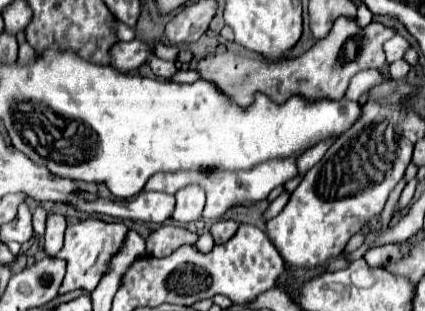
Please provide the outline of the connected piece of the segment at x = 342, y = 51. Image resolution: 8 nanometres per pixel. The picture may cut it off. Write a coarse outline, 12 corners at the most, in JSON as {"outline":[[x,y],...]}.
{"outline":[[338,18],[298,58],[206,54],[196,72],[240,108],[262,92],[342,100],[386,62],[392,28]]}

